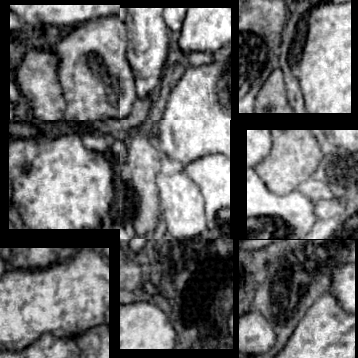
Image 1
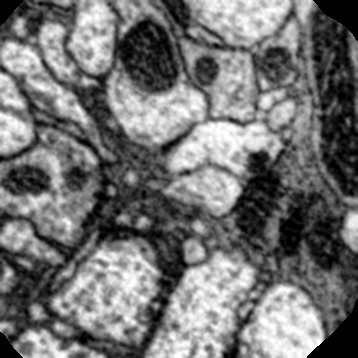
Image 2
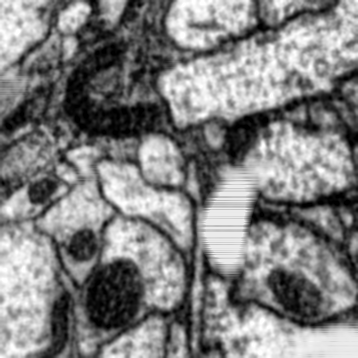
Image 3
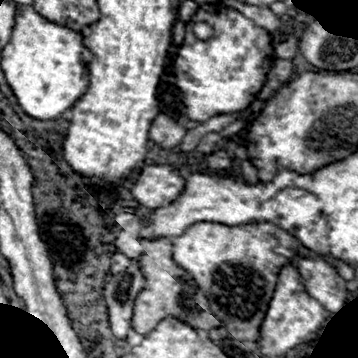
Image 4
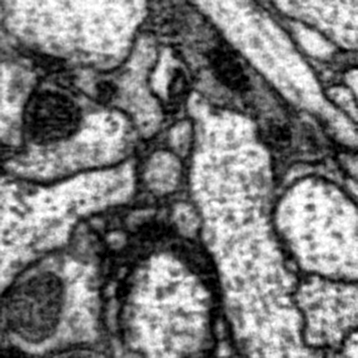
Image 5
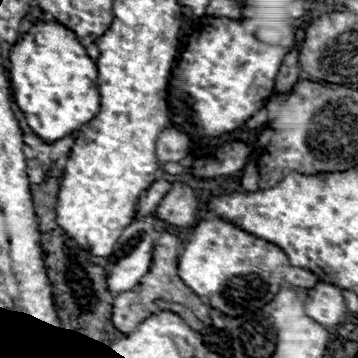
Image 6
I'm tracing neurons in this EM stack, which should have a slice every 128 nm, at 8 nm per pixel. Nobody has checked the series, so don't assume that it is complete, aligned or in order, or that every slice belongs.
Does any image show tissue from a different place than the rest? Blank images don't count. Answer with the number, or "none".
none

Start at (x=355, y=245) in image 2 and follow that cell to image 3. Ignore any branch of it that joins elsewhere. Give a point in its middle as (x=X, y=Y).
(x=69, y=20)

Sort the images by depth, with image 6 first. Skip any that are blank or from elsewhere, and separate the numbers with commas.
6, 5, 4, 3, 2, 1

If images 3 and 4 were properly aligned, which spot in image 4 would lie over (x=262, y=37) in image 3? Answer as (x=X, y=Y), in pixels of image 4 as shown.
(x=97, y=28)

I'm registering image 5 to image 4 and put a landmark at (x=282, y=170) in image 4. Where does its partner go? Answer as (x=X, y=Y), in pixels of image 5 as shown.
(x=65, y=240)

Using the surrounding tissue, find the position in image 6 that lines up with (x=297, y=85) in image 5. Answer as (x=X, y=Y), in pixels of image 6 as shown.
(x=9, y=212)

